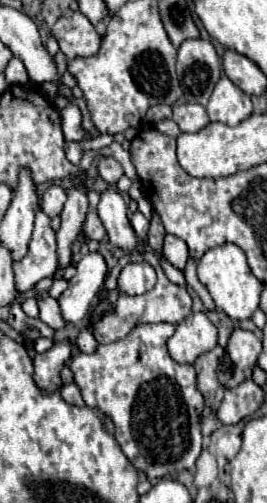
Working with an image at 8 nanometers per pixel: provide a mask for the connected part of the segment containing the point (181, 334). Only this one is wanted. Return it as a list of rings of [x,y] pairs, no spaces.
[[[198,312],[188,316],[176,326],[176,332],[168,340],[168,352],[178,364],[192,364],[206,350],[218,344],[218,332],[206,314]]]

